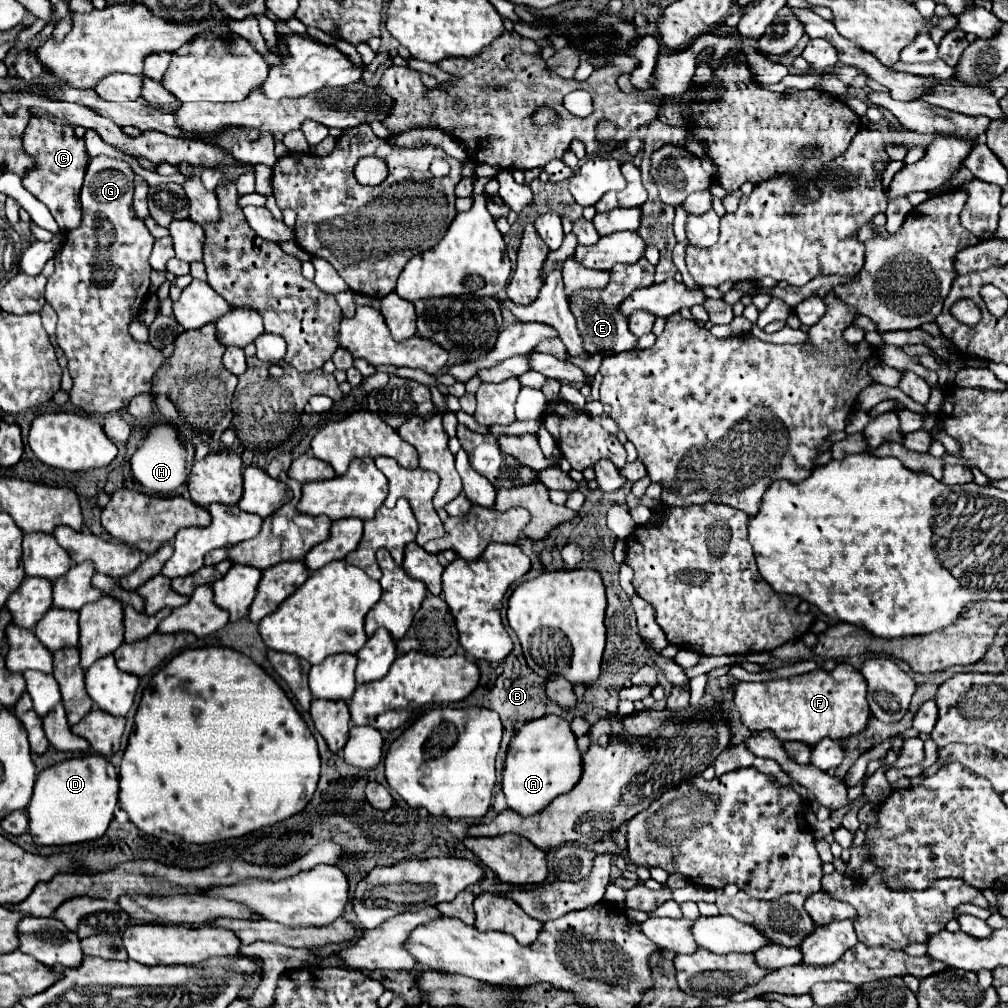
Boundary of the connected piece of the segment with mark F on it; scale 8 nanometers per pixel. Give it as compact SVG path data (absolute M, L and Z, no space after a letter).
M838 664L832 672L816 670L788 680L740 682L734 686L734 704L750 732L770 730L780 742L804 742L808 746L822 738L844 740L862 734L870 720L866 680L850 664Z

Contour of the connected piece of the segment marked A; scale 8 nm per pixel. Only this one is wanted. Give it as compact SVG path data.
M544 716L526 722L510 742L506 768L502 778L502 790L508 806L522 816L538 814L556 796L570 792L582 776L582 756L576 744L576 736L560 716Z

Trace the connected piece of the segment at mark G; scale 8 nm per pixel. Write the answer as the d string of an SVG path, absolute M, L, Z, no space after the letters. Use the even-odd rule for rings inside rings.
M96 156L88 164L84 186L80 192L82 202L82 222L78 228L66 234L64 246L56 256L56 270L48 278L44 298L58 314L56 342L68 358L68 370L74 380L70 390L70 402L86 412L110 414L126 408L132 398L140 394L150 394L152 376L164 364L164 354L154 346L144 346L136 342L128 326L139 314L143 298L150 287L152 268L148 264L154 236L148 232L144 222L134 214L132 208L134 194L134 170L124 160L114 160L108 156Z

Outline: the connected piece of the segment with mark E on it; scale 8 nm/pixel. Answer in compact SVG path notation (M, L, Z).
M638 260L638 264L616 264L612 268L612 278L606 288L602 290L578 290L568 298L570 310L576 318L578 332L584 340L584 350L592 354L618 354L618 352L630 352L638 344L638 336L634 336L628 330L628 318L620 312L620 304L638 288L654 284L654 272L656 268L646 260Z

